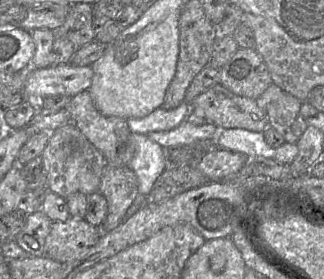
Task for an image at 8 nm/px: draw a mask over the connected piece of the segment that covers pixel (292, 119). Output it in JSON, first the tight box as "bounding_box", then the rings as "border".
{"bounding_box":[266,92,308,144],"border":[[[285,92],[266,107],[269,127],[280,133],[285,142],[296,144],[308,127],[300,113],[302,103],[295,96]]]}

